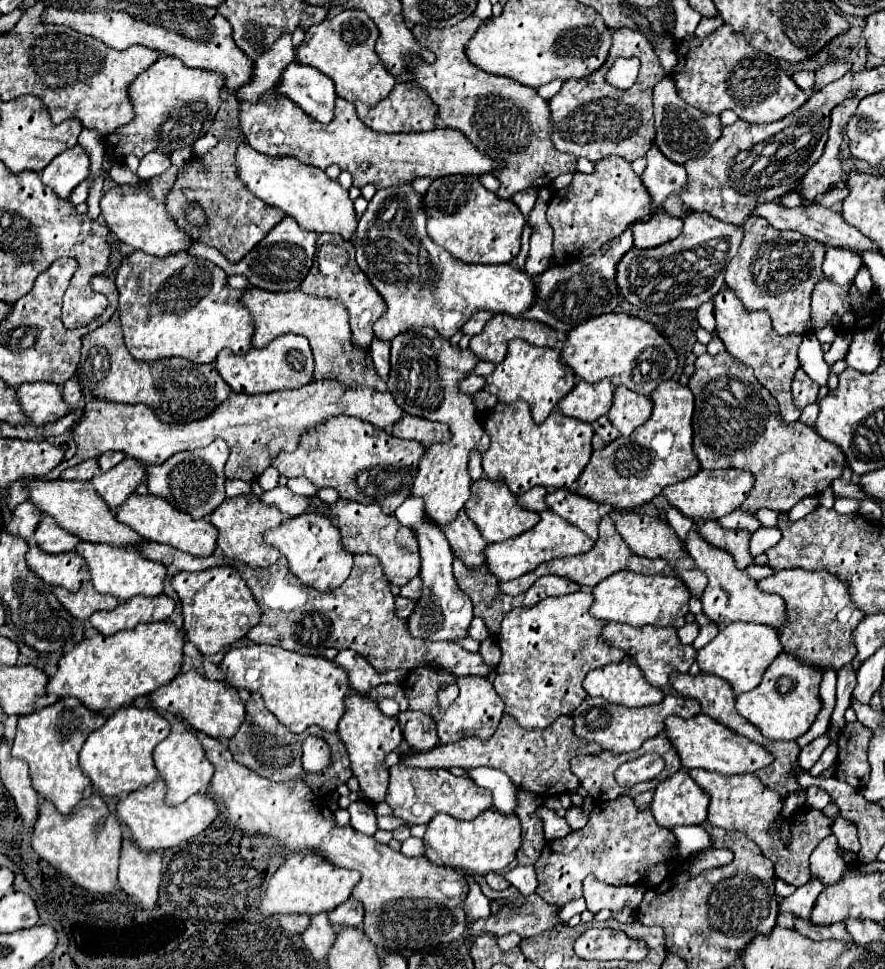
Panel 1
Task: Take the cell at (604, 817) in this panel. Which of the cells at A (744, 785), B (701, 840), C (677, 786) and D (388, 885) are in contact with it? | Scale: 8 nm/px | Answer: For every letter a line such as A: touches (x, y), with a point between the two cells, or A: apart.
A: apart
B: touches (675, 842)
C: touches (657, 822)
D: touches (546, 901)

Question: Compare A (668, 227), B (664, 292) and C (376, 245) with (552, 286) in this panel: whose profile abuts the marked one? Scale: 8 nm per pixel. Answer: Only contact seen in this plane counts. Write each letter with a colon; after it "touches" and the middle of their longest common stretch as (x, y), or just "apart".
A: touches (632, 236)
B: touches (616, 272)
C: touches (534, 298)

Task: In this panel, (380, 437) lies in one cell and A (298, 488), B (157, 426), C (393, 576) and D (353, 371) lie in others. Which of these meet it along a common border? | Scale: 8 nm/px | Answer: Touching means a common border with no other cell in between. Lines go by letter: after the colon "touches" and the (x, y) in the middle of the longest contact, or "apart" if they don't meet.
A: touches (307, 479)
B: touches (320, 423)
C: touches (367, 503)
D: apart

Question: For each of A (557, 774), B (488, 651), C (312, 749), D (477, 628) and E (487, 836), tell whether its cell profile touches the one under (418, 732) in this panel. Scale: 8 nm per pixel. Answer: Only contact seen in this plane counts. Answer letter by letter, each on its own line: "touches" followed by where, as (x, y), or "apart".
A: touches (429, 749)
B: apart
C: apart
D: apart
E: apart

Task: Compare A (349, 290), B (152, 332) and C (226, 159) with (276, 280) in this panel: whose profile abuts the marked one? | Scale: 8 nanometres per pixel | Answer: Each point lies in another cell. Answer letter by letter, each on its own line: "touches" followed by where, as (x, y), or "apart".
A: touches (312, 262)
B: touches (209, 261)
C: touches (247, 252)

